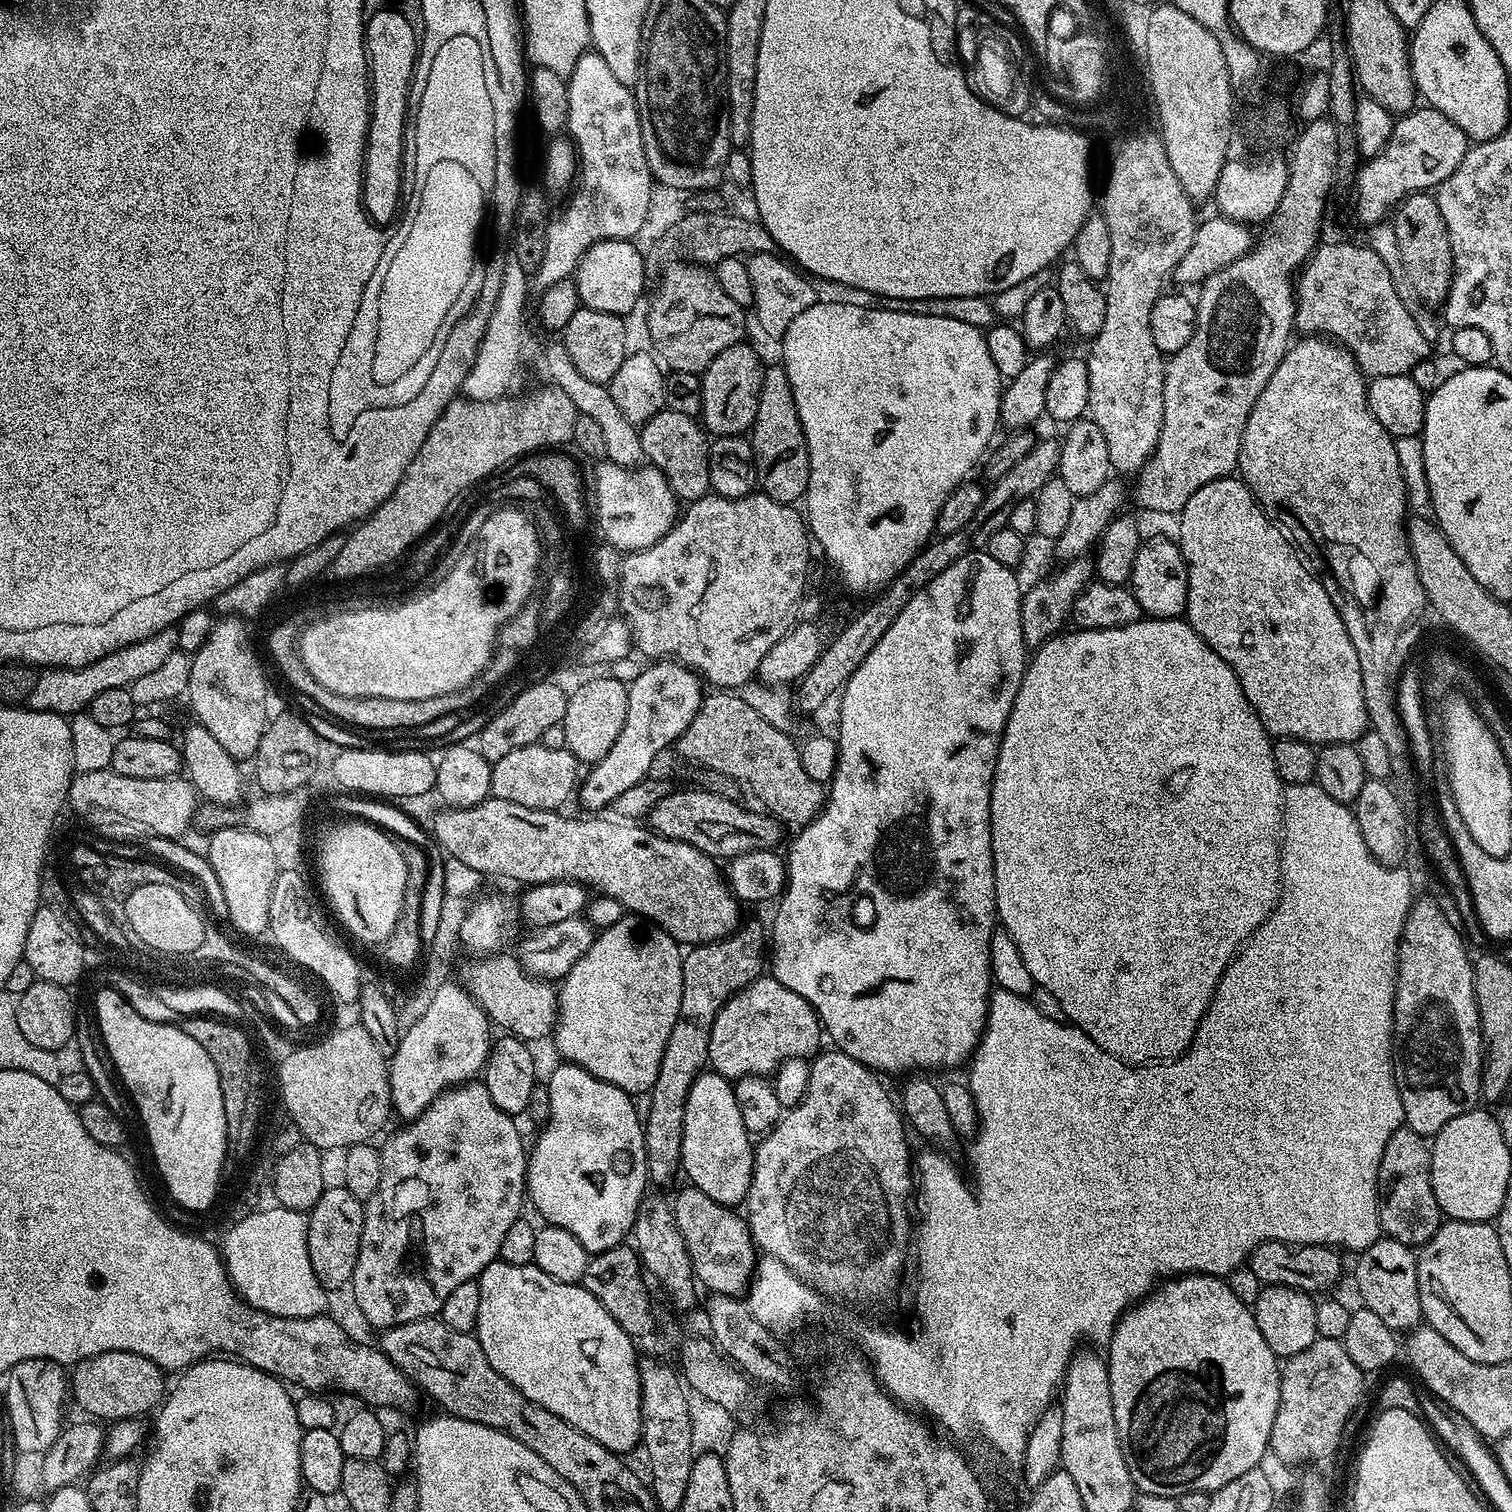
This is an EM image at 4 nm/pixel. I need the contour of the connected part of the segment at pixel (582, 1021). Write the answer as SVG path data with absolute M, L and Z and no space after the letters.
M625 914L614 926L599 929L590 950L574 962L570 974L558 984L554 1039L561 1061L582 1066L594 1078L610 1082L629 1094L651 1092L670 1030L674 1030L682 1006L683 965L682 948L674 937L639 916Z

